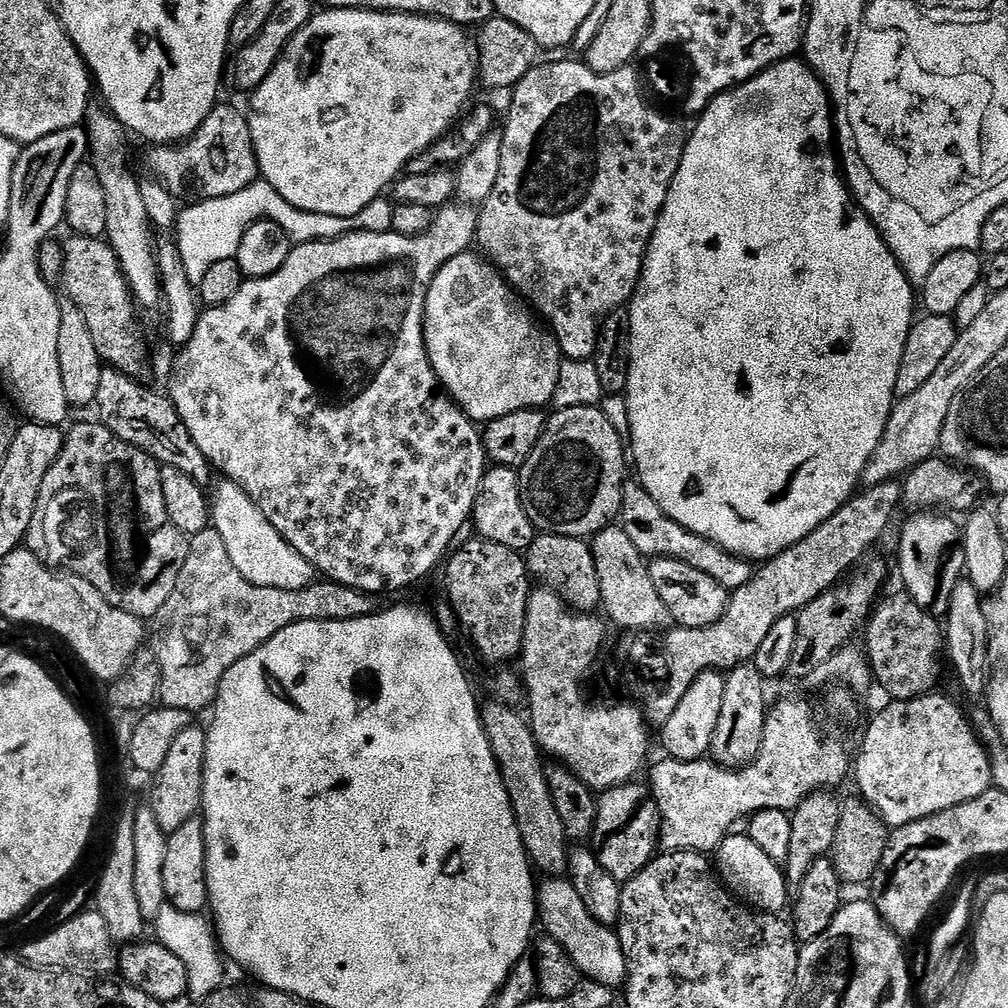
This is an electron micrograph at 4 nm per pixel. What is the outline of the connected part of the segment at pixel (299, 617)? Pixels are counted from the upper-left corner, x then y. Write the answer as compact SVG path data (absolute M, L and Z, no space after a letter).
M209 526L189 539L186 566L182 566L182 574L178 574L178 586L174 586L174 594L166 598L166 606L162 606L162 610L158 610L158 614L150 620L150 649L161 668L159 703L163 707L186 710L190 714L196 714L199 708L211 709L216 703L218 686L226 670L274 638L278 630L286 630L286 626L311 620L351 621L354 618L368 618L377 611L376 600L377 597L371 592L336 584L327 578L317 579L302 590L254 586L246 582L238 570L234 570L234 562L230 562L230 554L226 554L226 542L222 542L222 534Z

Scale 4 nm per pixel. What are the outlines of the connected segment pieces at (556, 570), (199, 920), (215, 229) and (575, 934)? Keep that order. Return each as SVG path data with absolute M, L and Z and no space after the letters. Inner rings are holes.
M540 532L526 550L526 563L531 579L560 595L573 612L592 614L601 607L598 572L594 570L592 547L587 539Z
M165 903L163 910L156 915L154 927L155 939L159 944L166 946L166 950L170 950L170 954L175 954L182 962L182 966L186 966L188 996L194 998L193 1001L206 1000L210 994L214 994L222 987L225 983L225 961L222 959L222 949L214 931L213 921L207 915L185 914L183 910L174 910L174 906Z
M261 178L246 186L246 190L226 194L226 198L196 200L189 203L192 204L189 208L181 207L174 227L174 243L182 254L182 262L186 265L190 282L199 286L214 262L236 258L246 230L254 222L269 220L282 226L293 245L312 244L315 240L337 240L347 232L390 232L394 204L389 200L381 198L370 202L370 206L366 206L366 210L362 210L357 216L334 218L330 214L314 214L310 210L298 210L298 206L290 206L290 202L286 202L286 198L282 198L282 194L278 194L278 190L270 186L270 182Z
M556 876L545 879L537 891L538 920L543 931L554 937L557 942L570 954L576 963L576 968L587 979L596 980L613 990L619 989L628 979L628 967L624 951L620 945L620 937L611 927L595 920L594 915L586 910L585 903L578 898L572 882Z

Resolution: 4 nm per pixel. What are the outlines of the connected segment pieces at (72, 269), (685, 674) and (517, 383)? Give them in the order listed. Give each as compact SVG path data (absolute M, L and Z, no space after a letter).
M69 235L68 241L63 241L64 250L64 274L62 288L66 296L74 300L86 323L90 328L90 335L94 340L94 346L105 365L116 368L120 372L133 378L143 377L143 372L148 368L148 344L144 341L144 332L140 329L141 317L138 315L136 301L132 299L132 292L128 288L126 278L120 273L120 263L114 254L114 250L108 244L107 239L95 236Z
M887 480L873 488L864 488L852 499L847 500L833 516L826 518L826 522L822 522L822 526L818 526L818 530L806 534L806 538L802 538L802 542L782 550L782 554L773 556L771 560L763 561L755 569L750 582L746 582L746 586L742 586L738 591L729 595L726 614L722 614L722 618L718 622L705 628L669 627L663 633L666 642L656 640L654 652L664 648L662 652L670 654L672 658L682 658L682 666L680 666L680 660L676 660L674 678L668 676L668 684L666 684L668 686L666 690L670 690L670 692L666 692L660 700L656 700L656 706L652 710L643 708L645 717L653 725L656 723L656 726L663 726L666 718L670 718L670 714L674 714L678 702L682 702L682 694L686 694L686 690L690 690L690 686L694 682L694 678L698 678L698 674L731 670L738 667L739 664L755 661L758 646L762 646L762 642L766 639L766 634L770 634L774 622L799 612L801 608L814 602L814 598L818 598L818 594L835 589L836 585L845 579L846 574L851 573L852 569L871 553L868 551L887 534L888 527L891 526L892 519L896 516L896 507L901 507L901 489L901 485L896 480Z
M475 251L450 258L432 279L424 303L424 345L428 361L440 379L441 388L473 422L487 422L518 410L540 410L551 405L562 353L555 339L545 329L544 333L532 321L531 315L529 305L517 295L512 285Z

